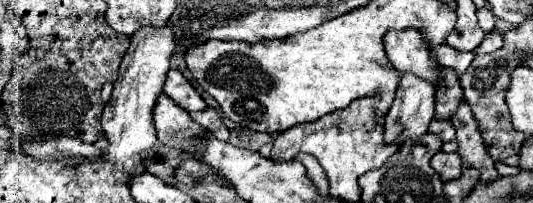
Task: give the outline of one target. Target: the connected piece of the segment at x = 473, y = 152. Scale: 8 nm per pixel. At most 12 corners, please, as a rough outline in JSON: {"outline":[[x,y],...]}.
{"outline":[[467,102],[451,122],[457,130],[459,156],[473,164],[481,180],[497,178]]}

